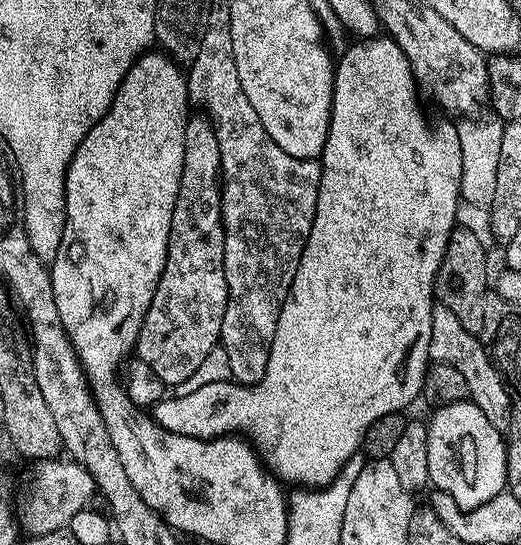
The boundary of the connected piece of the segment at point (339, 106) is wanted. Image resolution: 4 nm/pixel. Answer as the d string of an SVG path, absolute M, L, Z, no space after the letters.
M368 37L363 41L356 41L353 47L345 49L344 56L338 59L334 67L330 125L324 152L320 154L318 160L322 170L318 185L314 225L310 229L310 237L298 261L294 281L290 285L288 296L280 310L274 341L270 345L270 361L266 361L264 379L251 389L238 389L237 384L232 381L202 385L202 389L194 389L194 393L185 395L176 393L173 394L173 399L165 397L150 411L152 419L162 429L170 433L189 435L195 439L214 439L221 435L243 433L262 456L267 470L279 476L285 484L321 488L335 479L347 459L354 452L361 450L366 429L374 425L378 417L403 412L405 410L403 407L408 407L415 399L421 398L424 375L430 364L428 350L432 332L436 274L442 265L446 245L457 226L456 207L462 202L460 198L460 182L462 181L460 137L455 126L446 128L443 135L440 131L431 131L424 124L424 119L420 116L419 109L416 108L416 95L418 96L416 79L408 70L408 62L404 54L400 52L400 46L387 38L376 38Z

